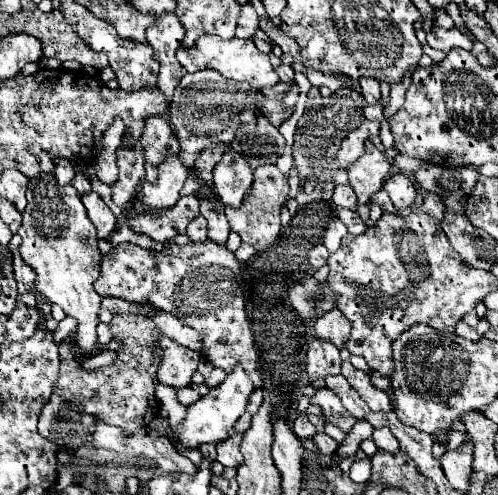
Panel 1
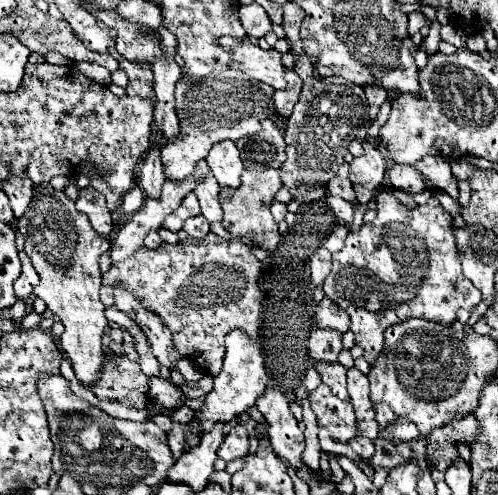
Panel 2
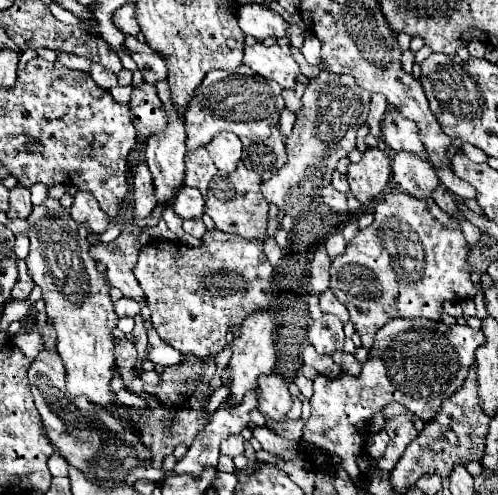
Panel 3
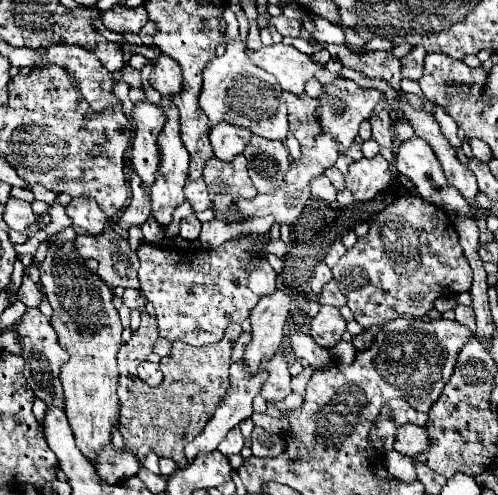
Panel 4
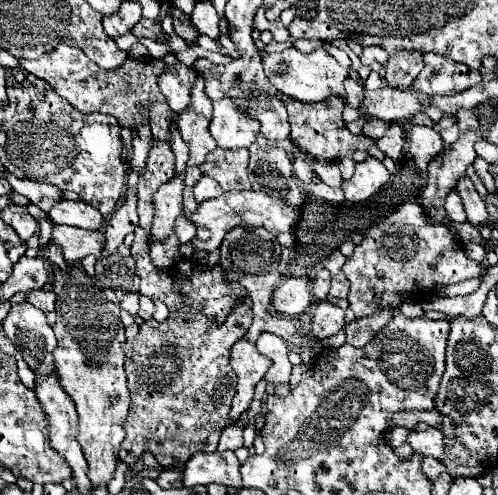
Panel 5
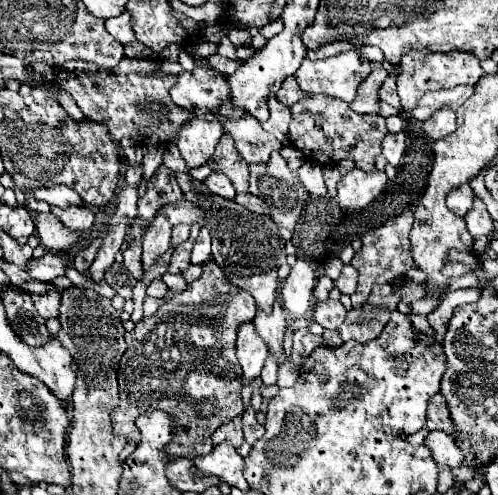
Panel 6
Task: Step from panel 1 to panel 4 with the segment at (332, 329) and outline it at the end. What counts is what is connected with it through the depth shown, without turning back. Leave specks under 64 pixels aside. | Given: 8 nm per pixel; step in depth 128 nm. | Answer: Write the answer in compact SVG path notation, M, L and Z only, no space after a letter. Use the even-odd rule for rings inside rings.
M330 280L330 282L322 288L318 300L320 300L320 304L328 304L328 306L336 306L336 308L346 306L346 298L344 298L342 292L338 290L336 280Z

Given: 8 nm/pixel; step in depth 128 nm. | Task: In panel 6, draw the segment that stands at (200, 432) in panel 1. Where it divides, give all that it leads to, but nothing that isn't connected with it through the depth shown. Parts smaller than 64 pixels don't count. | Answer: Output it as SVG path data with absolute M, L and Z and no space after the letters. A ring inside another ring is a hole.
M298 260L280 288L284 310L290 312L292 316L302 316L312 304L314 284L316 284L316 272L310 268L308 262Z

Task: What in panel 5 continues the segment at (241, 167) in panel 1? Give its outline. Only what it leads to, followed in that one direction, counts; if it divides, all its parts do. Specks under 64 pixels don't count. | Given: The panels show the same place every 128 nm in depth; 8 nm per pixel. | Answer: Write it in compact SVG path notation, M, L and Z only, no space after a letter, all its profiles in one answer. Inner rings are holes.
M230 98L214 102L214 118L210 122L210 134L224 150L250 148L256 142L260 124L242 114Z

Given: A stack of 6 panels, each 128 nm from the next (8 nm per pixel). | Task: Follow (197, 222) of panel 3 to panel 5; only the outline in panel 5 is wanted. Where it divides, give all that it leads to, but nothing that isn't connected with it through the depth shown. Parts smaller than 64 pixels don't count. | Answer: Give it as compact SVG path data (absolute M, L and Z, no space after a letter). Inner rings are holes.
M182 214L178 220L176 220L176 224L174 224L174 230L176 230L176 234L178 234L178 240L180 240L180 244L184 244L184 242L190 242L194 236L196 236L196 226Z

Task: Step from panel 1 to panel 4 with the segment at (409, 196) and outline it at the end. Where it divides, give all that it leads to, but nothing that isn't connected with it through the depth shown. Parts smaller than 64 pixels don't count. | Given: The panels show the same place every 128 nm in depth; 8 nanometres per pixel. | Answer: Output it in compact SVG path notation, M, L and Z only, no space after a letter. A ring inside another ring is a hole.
M414 136L412 140L400 144L400 146L396 148L394 164L396 164L396 170L398 170L402 176L406 176L408 180L412 180L412 184L414 184L416 190L418 190L418 194L420 194L426 202L436 204L438 208L444 208L444 210L448 210L448 212L456 210L456 212L466 212L466 214L474 216L474 210L472 210L470 204L460 196L460 192L456 192L456 188L448 186L448 180L444 180L444 172L442 172L438 160L436 160L432 148L430 148L422 138Z

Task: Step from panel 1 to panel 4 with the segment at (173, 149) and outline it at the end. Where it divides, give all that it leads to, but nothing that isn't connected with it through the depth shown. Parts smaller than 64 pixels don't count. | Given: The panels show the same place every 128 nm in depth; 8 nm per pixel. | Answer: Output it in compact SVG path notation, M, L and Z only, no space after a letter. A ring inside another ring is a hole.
M132 174L130 178L130 190L132 190L132 200L130 200L130 206L124 210L122 218L120 218L120 226L122 228L130 228L130 226L140 226L148 220L148 216L152 216L150 212L150 196L148 192L144 192L144 184L142 180Z

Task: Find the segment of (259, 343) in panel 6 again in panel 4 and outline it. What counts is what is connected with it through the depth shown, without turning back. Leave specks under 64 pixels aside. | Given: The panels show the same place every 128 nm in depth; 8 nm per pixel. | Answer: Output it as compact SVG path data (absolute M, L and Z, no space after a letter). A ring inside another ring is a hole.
M236 362L230 366L230 390L226 392L222 404L216 408L212 420L204 426L204 430L190 442L186 444L186 460L194 460L200 452L214 452L218 448L218 444L226 438L226 434L236 428L242 420L250 418L252 416L252 400L260 394L262 386L264 386L264 380L266 380L266 372L258 372L256 376L248 376L244 372L244 366L242 362Z

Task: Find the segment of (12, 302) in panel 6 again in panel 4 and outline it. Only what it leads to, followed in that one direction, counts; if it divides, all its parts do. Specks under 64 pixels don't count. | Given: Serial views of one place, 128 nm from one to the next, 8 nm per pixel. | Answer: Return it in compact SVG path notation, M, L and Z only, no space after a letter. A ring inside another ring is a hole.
M28 308L28 312L24 314L24 318L18 322L16 332L20 334L20 342L24 344L22 358L26 360L24 378L26 378L28 388L36 394L36 398L40 398L42 402L46 402L46 406L64 408L64 394L60 390L60 378L58 378L58 374L60 374L60 368L64 366L64 362L68 360L68 354L58 346L56 332L50 326L48 318L38 308Z

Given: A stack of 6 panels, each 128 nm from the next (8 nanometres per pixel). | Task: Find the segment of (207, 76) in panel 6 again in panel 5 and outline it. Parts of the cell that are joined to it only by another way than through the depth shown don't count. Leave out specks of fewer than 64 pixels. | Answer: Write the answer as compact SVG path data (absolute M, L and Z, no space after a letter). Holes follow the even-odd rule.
M168 64L160 74L158 88L164 94L168 106L180 112L190 106L190 88L196 82L196 72L184 64Z

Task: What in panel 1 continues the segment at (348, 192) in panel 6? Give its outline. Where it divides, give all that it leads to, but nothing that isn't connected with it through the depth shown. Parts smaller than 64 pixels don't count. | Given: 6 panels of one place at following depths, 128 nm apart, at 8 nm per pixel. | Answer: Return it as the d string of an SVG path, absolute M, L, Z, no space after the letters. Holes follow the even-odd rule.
M366 142L366 152L348 168L350 186L358 196L358 204L366 204L370 196L382 190L390 174L390 162L372 142Z

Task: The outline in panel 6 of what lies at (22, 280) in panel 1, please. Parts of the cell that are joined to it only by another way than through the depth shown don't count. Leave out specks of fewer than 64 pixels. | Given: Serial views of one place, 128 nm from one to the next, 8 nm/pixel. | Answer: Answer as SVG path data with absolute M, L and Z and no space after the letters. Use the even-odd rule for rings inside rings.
M52 290L50 294L30 294L32 302L42 318L56 318L60 306L60 294Z

